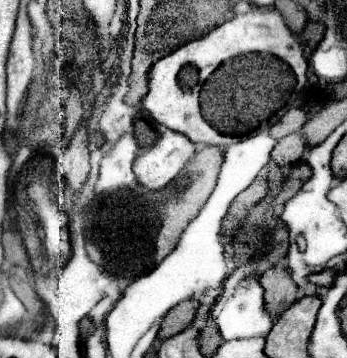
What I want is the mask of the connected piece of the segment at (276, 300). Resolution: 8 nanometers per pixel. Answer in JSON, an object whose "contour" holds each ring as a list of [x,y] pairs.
{"contour":[[[284,266],[266,270],[260,278],[260,284],[264,288],[264,308],[272,318],[280,316],[286,308],[296,302],[298,288],[290,280],[290,274]]]}

